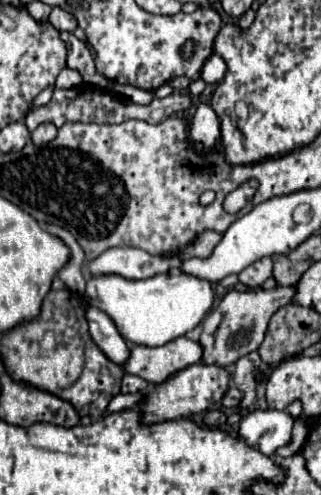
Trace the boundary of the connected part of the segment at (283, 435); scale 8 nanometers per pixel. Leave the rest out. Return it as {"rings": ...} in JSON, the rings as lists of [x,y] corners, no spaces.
{"rings":[[[256,409],[240,421],[238,435],[248,447],[264,455],[272,455],[278,447],[284,447],[290,441],[294,423],[296,419],[288,411]]]}

